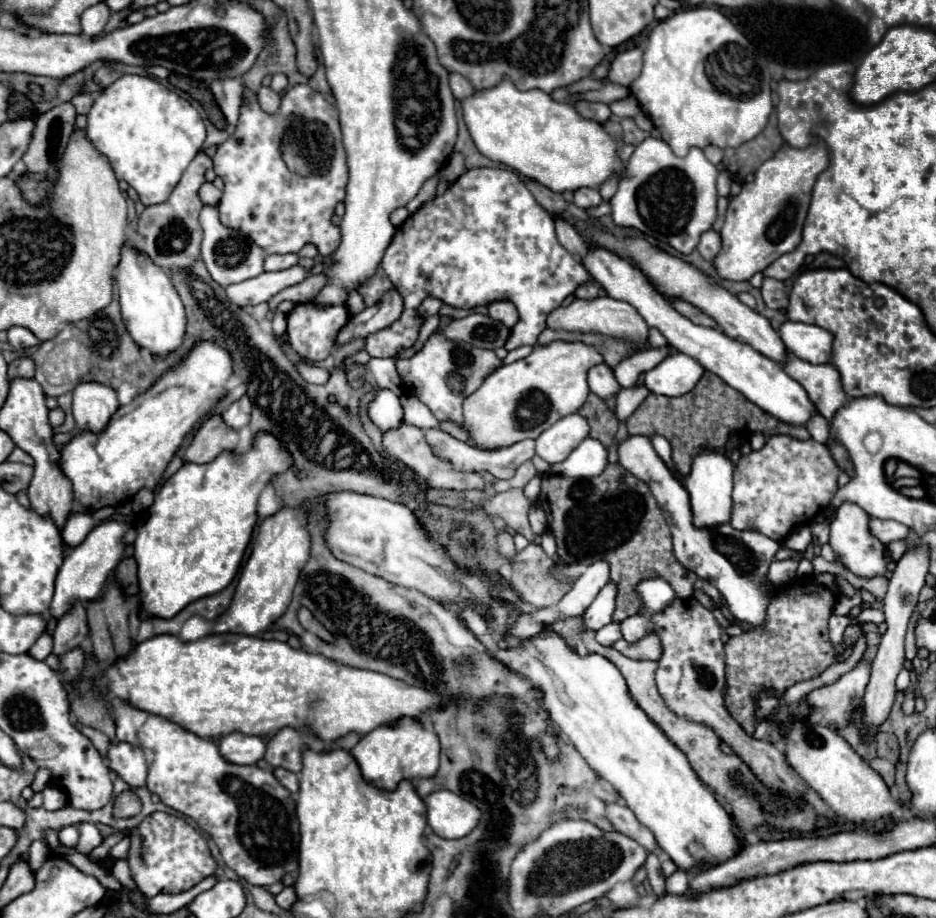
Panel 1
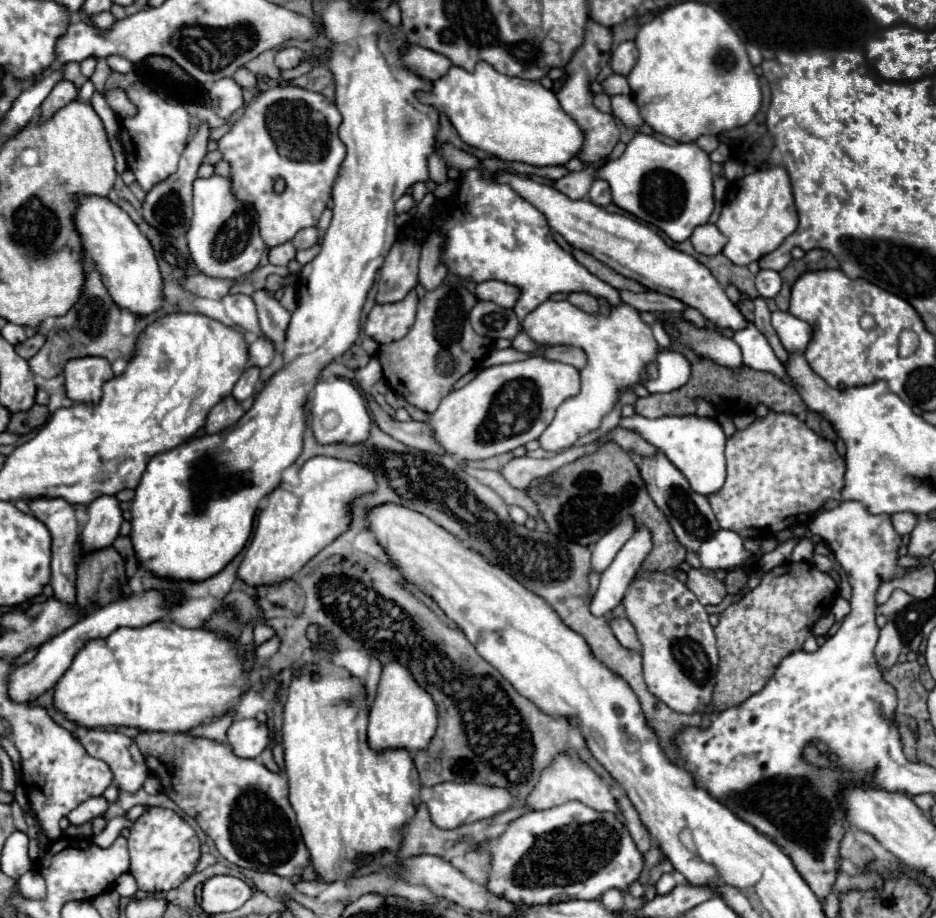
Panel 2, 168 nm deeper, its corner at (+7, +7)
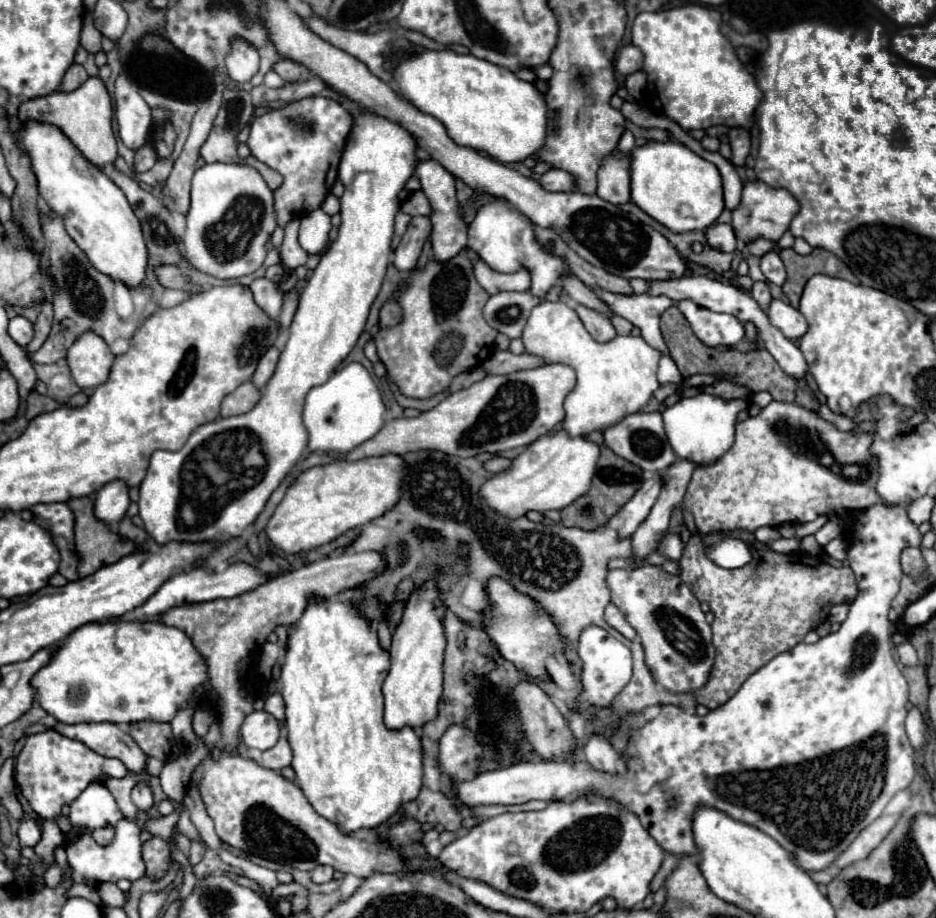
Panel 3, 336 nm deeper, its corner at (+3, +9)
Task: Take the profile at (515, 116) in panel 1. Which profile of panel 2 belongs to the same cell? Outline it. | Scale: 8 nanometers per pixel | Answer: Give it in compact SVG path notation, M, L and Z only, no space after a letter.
M477 64L475 72L467 72L463 68L451 66L449 74L433 82L433 90L429 94L419 94L419 100L435 106L439 112L447 114L455 130L459 132L461 140L471 148L479 148L489 152L501 160L509 162L525 162L531 166L563 166L571 158L575 158L585 142L585 134L579 124L561 108L557 96L551 90L545 90L539 82L511 78L489 64Z

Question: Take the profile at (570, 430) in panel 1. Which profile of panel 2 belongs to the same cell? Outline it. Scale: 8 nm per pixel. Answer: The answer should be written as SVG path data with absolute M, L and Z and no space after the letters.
M547 300L527 314L523 330L539 344L569 344L579 346L587 354L587 366L581 370L581 392L565 400L555 414L555 420L539 436L543 450L561 452L571 448L577 440L597 430L603 416L613 408L621 394L621 386L633 388L643 374L655 376L655 356L659 346L651 328L643 322L641 312L625 302L611 306L609 314L589 314L573 306L569 300Z

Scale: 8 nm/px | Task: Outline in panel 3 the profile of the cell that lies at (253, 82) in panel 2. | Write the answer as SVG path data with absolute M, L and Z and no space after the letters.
M235 38L225 56L225 64L235 82L249 82L259 70L259 52L251 42Z

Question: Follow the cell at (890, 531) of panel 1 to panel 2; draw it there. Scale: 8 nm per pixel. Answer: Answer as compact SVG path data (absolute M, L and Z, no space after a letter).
M907 512L905 514L895 514L895 516L891 516L891 522L893 522L895 532L903 536L903 534L909 534L911 528L915 528L917 516L907 516Z

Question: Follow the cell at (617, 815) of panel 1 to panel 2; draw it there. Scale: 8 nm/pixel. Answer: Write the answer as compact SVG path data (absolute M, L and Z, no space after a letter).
M559 754L553 760L553 764L547 768L547 772L543 772L535 792L531 792L531 796L525 800L525 804L531 810L545 810L545 808L565 804L569 800L579 800L597 812L613 812L613 814L621 816L619 804L617 804L615 796L611 794L609 786L583 760L577 760L571 754Z

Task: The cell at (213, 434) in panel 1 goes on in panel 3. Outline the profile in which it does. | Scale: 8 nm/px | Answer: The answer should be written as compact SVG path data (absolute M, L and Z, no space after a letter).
M249 380L245 384L241 384L235 392L231 392L223 404L221 404L221 416L237 416L237 414L245 414L249 412L261 398L261 390Z

